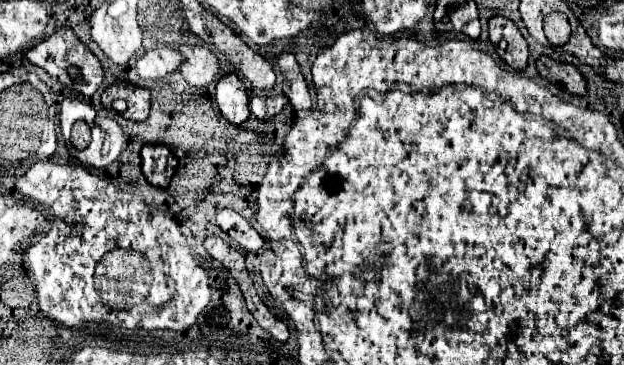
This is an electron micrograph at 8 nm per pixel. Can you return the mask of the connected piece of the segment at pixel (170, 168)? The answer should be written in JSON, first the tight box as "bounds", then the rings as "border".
{"bounds":[141,145,179,187],"border":[[[145,145],[141,151],[141,167],[145,179],[155,187],[167,187],[179,161],[165,145]]]}

